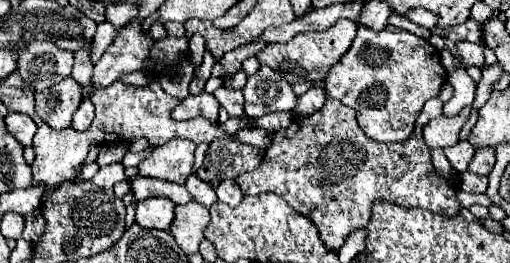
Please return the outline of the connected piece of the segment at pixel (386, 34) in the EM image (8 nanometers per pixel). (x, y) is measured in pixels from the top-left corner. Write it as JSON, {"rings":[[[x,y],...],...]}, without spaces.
{"rings":[[[360,26],[350,50],[324,78],[324,92],[356,110],[358,126],[368,138],[402,142],[412,134],[424,102],[436,98],[444,82],[446,70],[440,66],[440,52],[428,40],[396,26],[386,26],[382,32]]]}

